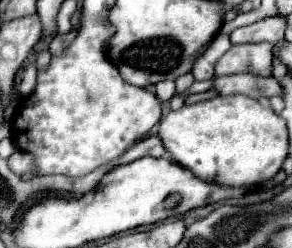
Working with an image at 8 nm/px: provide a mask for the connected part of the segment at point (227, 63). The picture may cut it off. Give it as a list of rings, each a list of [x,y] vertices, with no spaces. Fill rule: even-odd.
[[[240,44],[232,46],[218,62],[216,76],[228,74],[254,74],[260,78],[272,76],[272,44]]]

